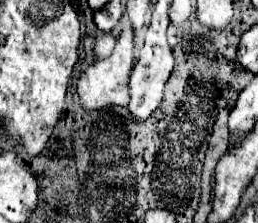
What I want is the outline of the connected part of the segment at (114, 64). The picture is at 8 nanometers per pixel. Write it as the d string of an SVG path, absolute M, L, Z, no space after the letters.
M129 26L121 32L117 38L115 50L109 58L93 62L77 80L77 94L81 100L81 106L85 112L93 110L107 110L113 106L125 106L127 104L127 84L129 84L129 74L133 68L133 30Z

